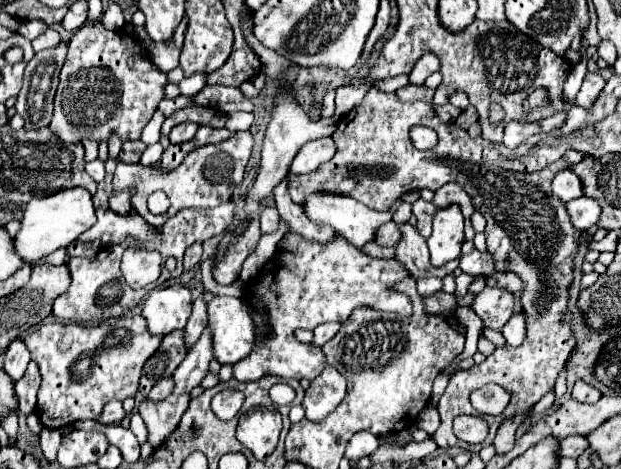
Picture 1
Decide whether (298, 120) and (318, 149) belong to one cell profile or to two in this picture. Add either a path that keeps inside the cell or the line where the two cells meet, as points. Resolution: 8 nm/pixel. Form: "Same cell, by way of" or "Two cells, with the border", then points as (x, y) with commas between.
Two cells, with the border (290, 174), (288, 167), (290, 167), (292, 159), (295, 159), (299, 150), (307, 142), (322, 137), (332, 137)

